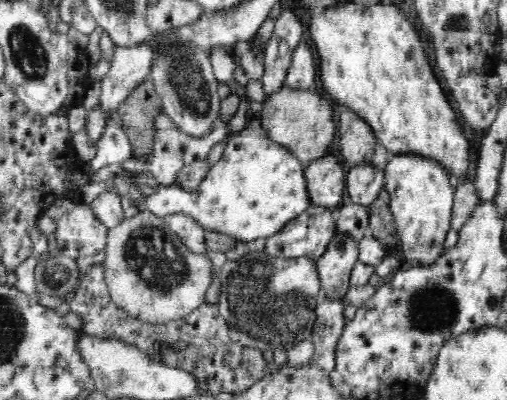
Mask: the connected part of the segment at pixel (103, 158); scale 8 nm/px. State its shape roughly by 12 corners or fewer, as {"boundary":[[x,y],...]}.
{"boundary":[[108,118],[89,162],[88,184],[99,169],[135,157],[121,122]]}

